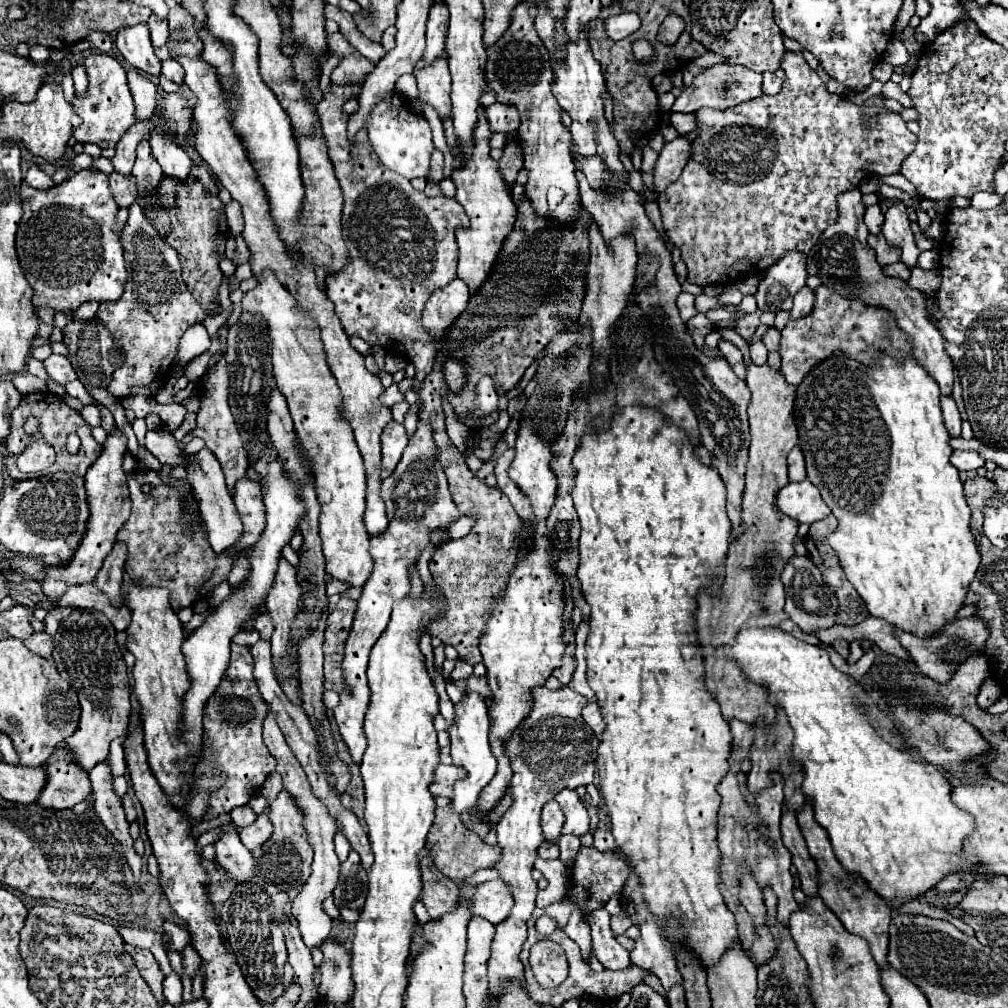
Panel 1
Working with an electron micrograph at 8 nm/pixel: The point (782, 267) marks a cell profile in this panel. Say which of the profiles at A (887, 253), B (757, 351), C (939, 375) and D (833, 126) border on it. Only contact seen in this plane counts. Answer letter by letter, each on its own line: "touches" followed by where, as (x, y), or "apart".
A: apart
B: apart
C: touches (806, 264)
D: touches (781, 256)

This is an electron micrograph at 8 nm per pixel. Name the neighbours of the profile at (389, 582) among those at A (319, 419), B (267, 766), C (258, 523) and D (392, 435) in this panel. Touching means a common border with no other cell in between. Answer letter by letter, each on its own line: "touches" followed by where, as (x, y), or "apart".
A: touches (372, 562)
B: apart
C: apart
D: touches (399, 459)

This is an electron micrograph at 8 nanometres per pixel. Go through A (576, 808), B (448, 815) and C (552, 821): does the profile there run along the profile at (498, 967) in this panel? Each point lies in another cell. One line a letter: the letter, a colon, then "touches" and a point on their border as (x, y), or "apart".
A: touches (563, 788)
B: touches (498, 856)
C: touches (540, 818)

